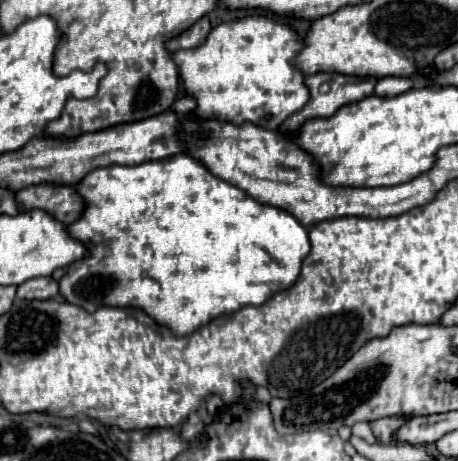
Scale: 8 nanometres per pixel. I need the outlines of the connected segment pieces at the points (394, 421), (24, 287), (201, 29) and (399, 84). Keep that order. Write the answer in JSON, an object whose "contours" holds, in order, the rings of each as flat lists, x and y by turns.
{"contours":[[[401,416,401,418,383,418,383,420,371,422,371,428,373,428,373,434,377,436,377,440,381,444,389,444,389,442,393,442,395,428,399,428,399,424,403,424,405,420,407,420,405,416]],[[31,278,17,286,17,298,21,300,49,300,59,296,59,286,53,278]],[[203,16,203,20,197,20,187,32,171,38,167,42,167,50,177,52,177,50,183,50,183,48,195,48,195,46,199,46,207,40,209,32,211,32,211,22,209,22,207,16]],[[379,78,377,86,375,86,375,94,377,96,399,96,407,90,411,90,415,86,415,82,411,78]]]}

